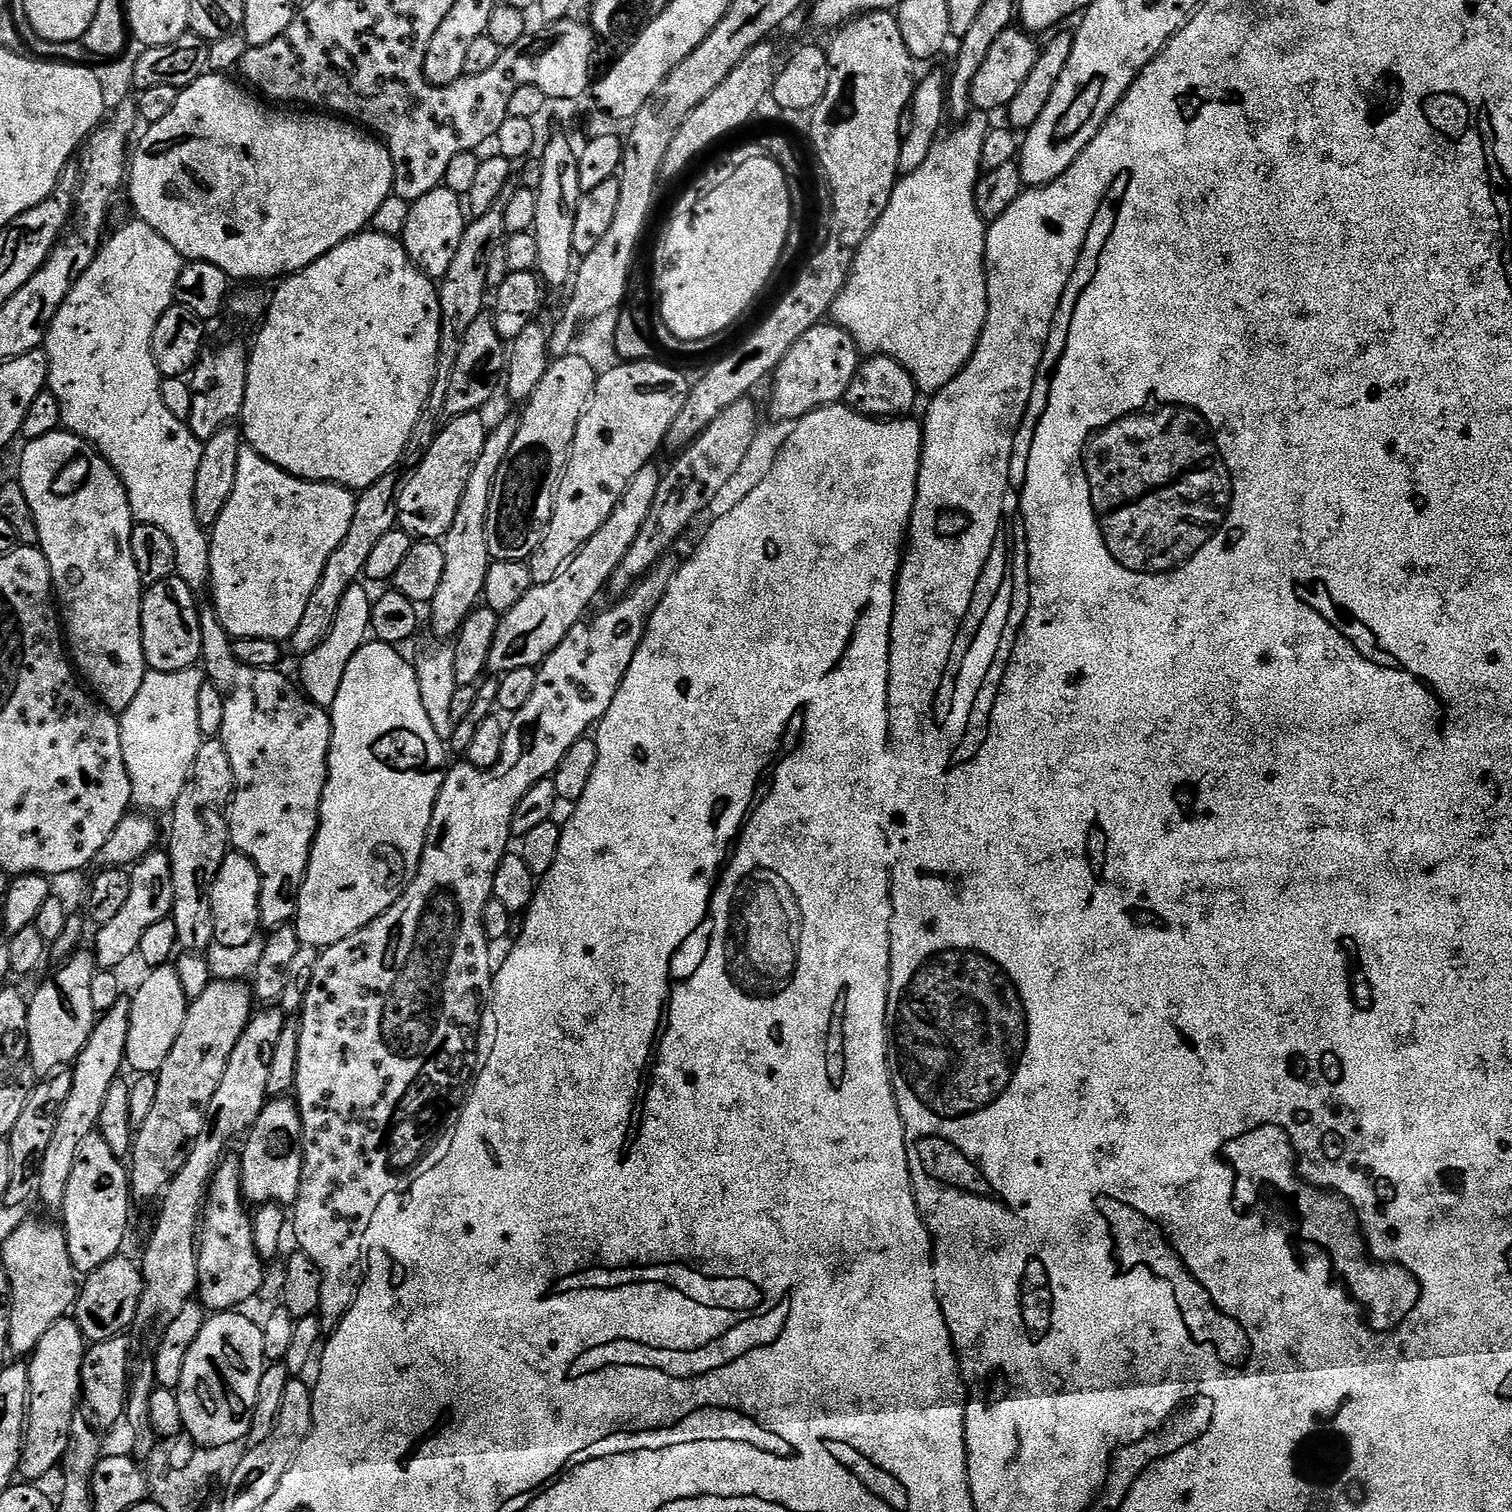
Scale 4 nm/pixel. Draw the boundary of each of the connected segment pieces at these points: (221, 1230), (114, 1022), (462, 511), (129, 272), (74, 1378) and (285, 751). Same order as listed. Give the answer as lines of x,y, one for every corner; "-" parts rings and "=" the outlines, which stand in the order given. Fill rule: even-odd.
225,1155
218,1170
212,1175
212,1184
208,1187
208,1201
204,1204
204,1214
198,1233
199,1303
209,1313
231,1312
239,1309
247,1300
255,1301
262,1286
265,1261
261,1260
254,1244
252,1229
253,1213
244,1198
240,1156
=
121,998
108,1012
97,1019
94,1030
81,1050
79,1058
72,1068
72,1089
70,1098
60,1111
58,1126
54,1126
54,1138
50,1138
50,1146
40,1163
40,1187
38,1200
48,1208
63,1209
66,1198
66,1185
70,1183
70,1173
74,1171
74,1154
78,1154
78,1145
91,1132
97,1131
96,1123
102,1114
102,1101
106,1098
106,1090
121,1075
120,1067
125,1067
126,1038
128,1037
128,1019
130,1004
=
515,415
508,416
497,428
493,427
486,438
486,446
482,446
482,458
478,458
470,482
466,482
466,491
462,493
462,502
458,502
458,514
454,514
454,522
450,522
450,530
442,537
446,554
446,570
442,570
442,583
438,586
438,594
434,594
430,611
432,611
432,628
440,638
452,638
459,632
462,622
472,613
473,608
481,603
486,586
486,574
490,557
488,555
488,511
494,478
498,474
498,466
502,466
502,458
510,450
514,442
514,434
518,434
519,419
=
135,218
129,220
129,224
122,225
112,237
109,235
101,243
96,253
96,260
90,262
90,266
78,279
73,280
72,289
66,294
66,302
62,302
58,314
54,314
54,322
50,322
48,336
42,345
48,356
47,391
52,392
54,398
58,398
58,410
62,410
60,422
63,431
73,432
75,436
92,445
100,453
103,460
115,470
126,490
126,498
130,502
133,521
138,524
158,526
158,530
164,531
170,537
170,543
174,546
174,562
176,563
174,575
182,578
182,582
186,582
186,586
190,586
192,592
200,594
203,593
203,588
205,591
209,587
212,578
210,574
210,536
198,522
198,516
194,514
194,478
198,478
198,462
202,462
204,445
189,430
187,423
174,418
174,414
170,414
170,410
162,403
162,390
160,389
162,377
152,353
154,326
158,326
158,318
162,318
162,314
166,314
166,310
172,307
176,299
178,274
184,269
186,261
183,256
178,254
178,250
174,250
174,246
170,246
170,242
166,242
166,238
162,238
162,234
158,234
153,228
146,226
144,221
=
71,1315
62,1317
46,1330
27,1361
30,1374
28,1422
24,1434
24,1449
20,1455
19,1475
28,1482
40,1482
43,1476
61,1467
70,1446
70,1434
78,1405
82,1400
82,1362
86,1341
78,1322
-
77,1404
77,1408
76,1408
=
211,606
200,608
200,629
202,630
202,668
207,679
222,694
226,706
226,718
222,718
222,730
218,739
226,746
226,754
230,758
230,766
234,770
234,788
232,798
228,805
228,839
235,851
241,852
254,866
260,875
260,922
265,929
281,928
283,924
292,924
296,919
296,898
300,894
300,887
304,881
304,875
308,869
308,859
312,853
312,843
316,832
320,829
320,803
322,802
322,790
326,786
328,777
328,751
332,741
332,718
327,708
320,708
304,695
303,691
295,683
292,684
276,668
255,668
238,662
238,658
232,649
234,640
228,635
228,631
222,626
222,622
216,617
216,610

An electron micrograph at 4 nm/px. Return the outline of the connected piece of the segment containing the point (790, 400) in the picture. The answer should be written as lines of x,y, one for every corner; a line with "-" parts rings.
821,322
806,330
806,334
790,346
786,358
782,358
771,377
772,401
768,408
773,418
795,422
816,408
841,403
861,359
854,338
834,322

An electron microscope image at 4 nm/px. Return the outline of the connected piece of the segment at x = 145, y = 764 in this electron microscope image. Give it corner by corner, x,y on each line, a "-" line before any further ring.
196,666
177,672
145,671
144,681
134,702
130,702
128,709
119,717
122,758
126,758
126,770
130,774
132,802
145,813
167,813
178,802
182,786
186,786
188,775
194,766
194,758
202,743
198,726
198,690
202,690
205,682
205,673

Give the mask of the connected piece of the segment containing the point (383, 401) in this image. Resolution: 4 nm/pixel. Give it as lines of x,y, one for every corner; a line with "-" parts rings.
365,230
360,235
352,236
346,242
334,246
334,250
330,250
302,271
293,272
291,276
281,279
275,288
276,293
267,301
262,317
264,325
256,336
256,345
251,345
248,357
246,398
242,413
243,439
247,447
262,454
262,458
300,480
317,480
319,484
340,484
353,490
374,486
378,478
382,478
391,468
399,465
402,454
410,442
410,434
414,434
414,426
418,426
418,418
424,412
426,402
430,398
430,390
434,386
440,349
440,293
437,285
431,276
426,275
408,257
408,251
397,237

